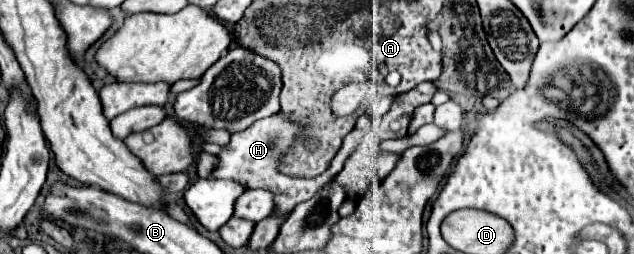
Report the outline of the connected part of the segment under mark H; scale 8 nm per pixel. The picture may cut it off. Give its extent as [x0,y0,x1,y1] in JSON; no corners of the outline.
[210,113,346,215]

